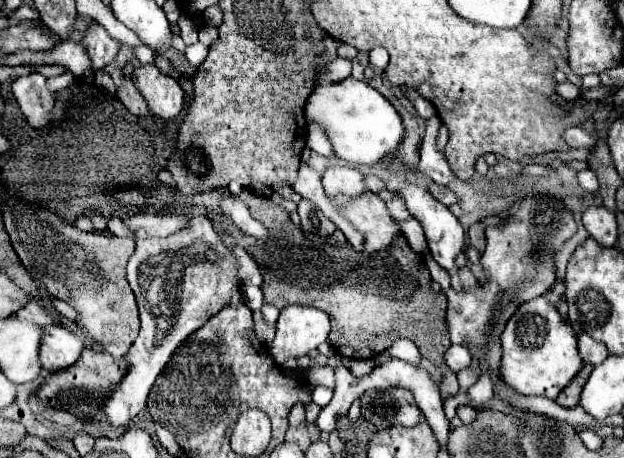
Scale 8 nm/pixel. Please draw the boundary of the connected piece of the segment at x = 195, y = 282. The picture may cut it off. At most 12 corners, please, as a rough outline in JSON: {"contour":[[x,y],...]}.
{"contour":[[206,216],[136,240],[142,326],[104,408],[146,408],[170,354],[230,302],[234,254]]}

